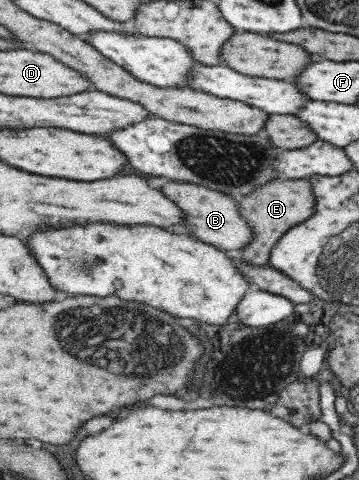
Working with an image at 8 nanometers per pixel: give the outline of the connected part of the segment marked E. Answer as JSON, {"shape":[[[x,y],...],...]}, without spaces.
{"shape":[[[279,178],[256,188],[250,195],[241,198],[241,216],[253,229],[252,243],[237,253],[241,260],[255,265],[267,265],[273,247],[295,225],[304,223],[315,214],[316,198],[312,182],[307,179]]]}

